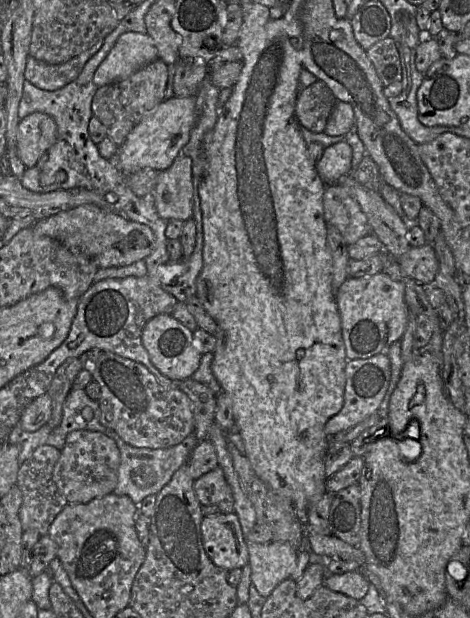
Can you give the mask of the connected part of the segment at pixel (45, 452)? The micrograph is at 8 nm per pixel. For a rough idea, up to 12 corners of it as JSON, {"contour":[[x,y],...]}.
{"contour":[[41,445],[19,468],[22,530],[47,535],[68,504],[53,480],[60,451]]}

